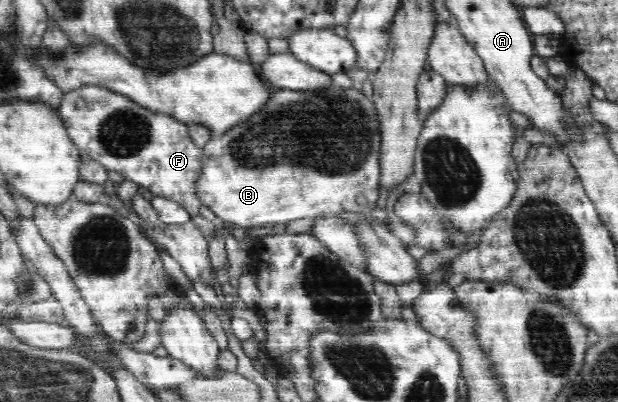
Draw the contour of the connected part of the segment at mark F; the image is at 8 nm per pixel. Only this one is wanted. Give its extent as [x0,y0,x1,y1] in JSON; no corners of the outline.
[58,85,203,217]

